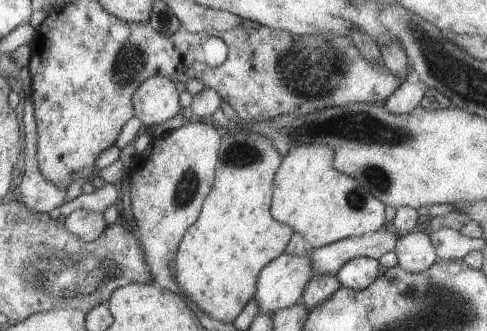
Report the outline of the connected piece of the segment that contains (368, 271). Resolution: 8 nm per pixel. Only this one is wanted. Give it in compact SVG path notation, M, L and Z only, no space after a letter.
M358 256L344 263L338 271L335 271L335 275L340 281L340 286L360 291L370 285L381 272L382 269L377 259Z

